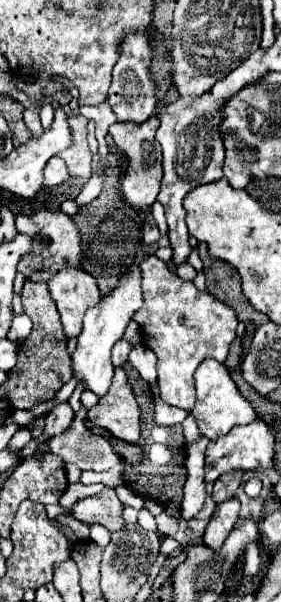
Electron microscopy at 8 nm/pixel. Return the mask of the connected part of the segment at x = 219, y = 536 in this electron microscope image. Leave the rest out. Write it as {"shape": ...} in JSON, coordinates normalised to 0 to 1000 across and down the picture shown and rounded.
{"shape":[[[811,829],[811,832],[783,836],[769,842],[733,882],[726,882],[719,902],[747,912],[783,912],[840,872],[847,852],[854,852],[854,832],[847,829]]]}

